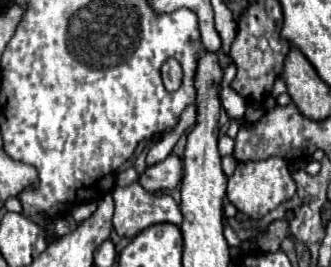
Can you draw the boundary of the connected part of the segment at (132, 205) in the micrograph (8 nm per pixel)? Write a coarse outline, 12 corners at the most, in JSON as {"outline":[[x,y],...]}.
{"outline":[[138,182],[116,186],[112,224],[132,238],[152,224],[178,226],[172,196],[146,192]]}

